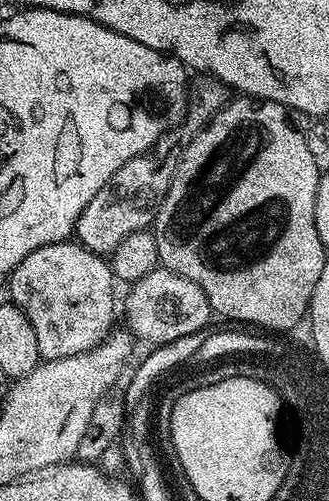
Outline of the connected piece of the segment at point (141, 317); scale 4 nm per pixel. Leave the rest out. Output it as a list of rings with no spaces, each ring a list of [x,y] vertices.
[[[157,266],[150,274],[131,281],[129,288],[128,297],[122,300],[122,316],[128,319],[127,331],[137,341],[149,340],[152,346],[169,344],[186,334],[204,332],[208,319],[213,319],[206,294],[190,278],[182,278],[169,268]]]

